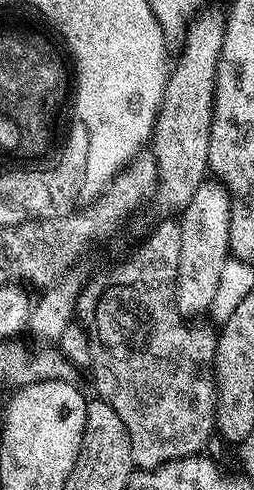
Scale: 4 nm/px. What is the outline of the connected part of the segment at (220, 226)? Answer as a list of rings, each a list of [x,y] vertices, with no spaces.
[[[206,180],[195,188],[195,196],[184,203],[185,215],[179,218],[181,239],[179,240],[179,276],[177,277],[177,307],[186,316],[199,316],[203,310],[208,311],[215,300],[215,291],[219,288],[219,275],[223,264],[231,257],[229,253],[229,229],[231,228],[231,204],[229,192],[218,180]]]

